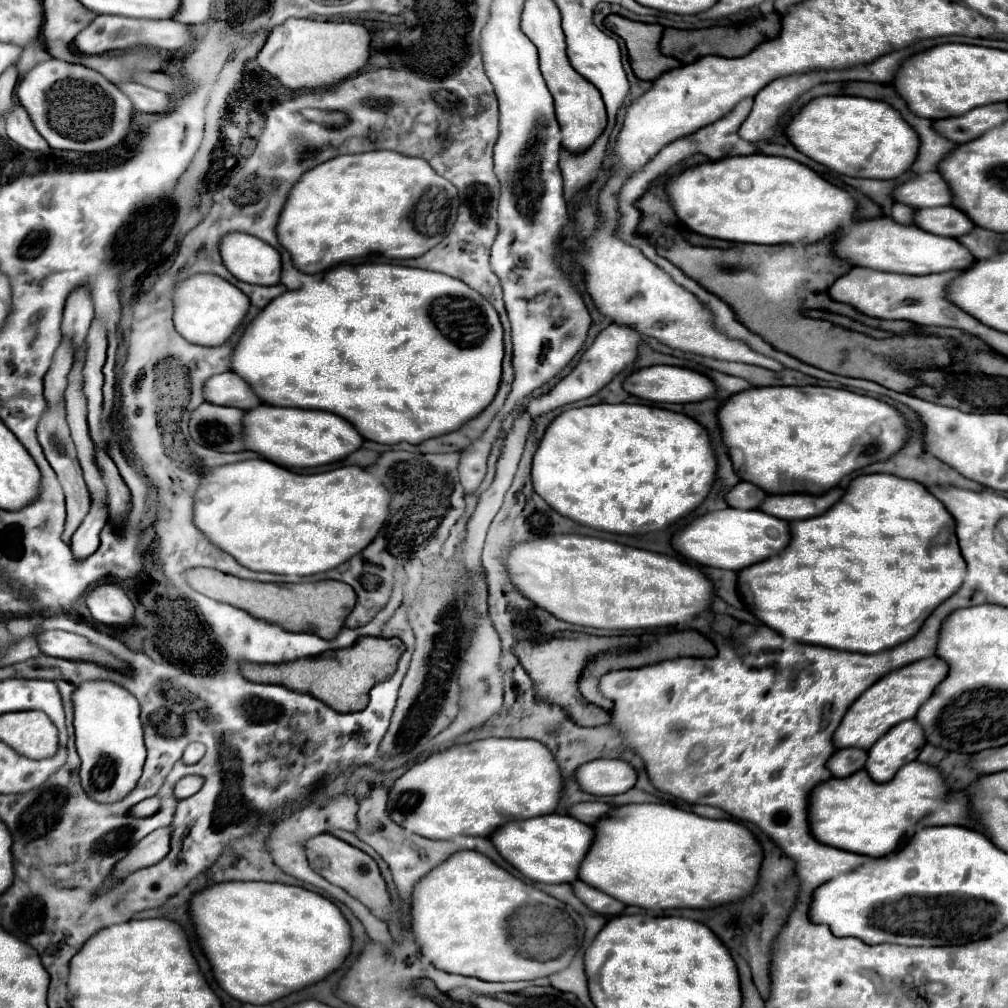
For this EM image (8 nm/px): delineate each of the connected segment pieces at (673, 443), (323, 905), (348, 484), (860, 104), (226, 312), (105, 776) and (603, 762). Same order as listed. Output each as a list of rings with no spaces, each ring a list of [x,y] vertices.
[[[596,404],[562,412],[546,428],[532,462],[538,496],[562,516],[612,534],[648,534],[668,528],[700,506],[714,478],[716,458],[708,432],[684,414],[644,404]]]
[[[218,882],[192,894],[188,914],[202,954],[212,966],[218,986],[240,1002],[268,1004],[302,990],[340,968],[350,954],[350,926],[342,912],[324,896],[280,882]]]
[[[242,460],[212,468],[194,492],[194,524],[212,544],[230,552],[242,566],[258,572],[312,576],[332,570],[362,552],[388,518],[390,492],[358,466],[342,466],[320,474],[296,474],[268,460]]]
[[[820,96],[810,100],[786,126],[788,140],[808,158],[856,178],[890,180],[904,174],[918,154],[918,134],[886,102],[856,96]]]
[[[194,274],[174,286],[174,326],[178,334],[192,344],[220,346],[224,344],[236,326],[242,322],[250,308],[250,300],[236,286],[216,274]]]
[[[88,680],[74,690],[72,702],[76,748],[82,760],[82,788],[96,802],[108,804],[122,800],[134,790],[138,778],[142,776],[142,766],[146,760],[138,700],[126,688],[110,680]]]
[[[600,758],[582,764],[576,770],[578,786],[594,796],[622,794],[636,784],[634,768],[624,760]]]

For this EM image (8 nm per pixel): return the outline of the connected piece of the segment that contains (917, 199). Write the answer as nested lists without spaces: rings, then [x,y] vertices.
[[[928,172],[914,180],[900,184],[892,192],[892,198],[894,202],[910,204],[910,208],[952,206],[952,194],[938,172]]]

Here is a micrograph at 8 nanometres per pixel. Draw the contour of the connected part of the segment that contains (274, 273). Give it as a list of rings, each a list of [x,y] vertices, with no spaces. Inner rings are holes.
[[[228,232],[220,240],[224,266],[242,282],[272,286],[280,282],[280,254],[270,244],[242,232]]]

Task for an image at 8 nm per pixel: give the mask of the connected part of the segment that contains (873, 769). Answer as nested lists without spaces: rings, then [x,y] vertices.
[[[904,720],[894,726],[874,748],[868,752],[866,772],[874,782],[892,780],[902,764],[908,764],[918,758],[926,740],[922,728],[918,728],[916,720]]]

